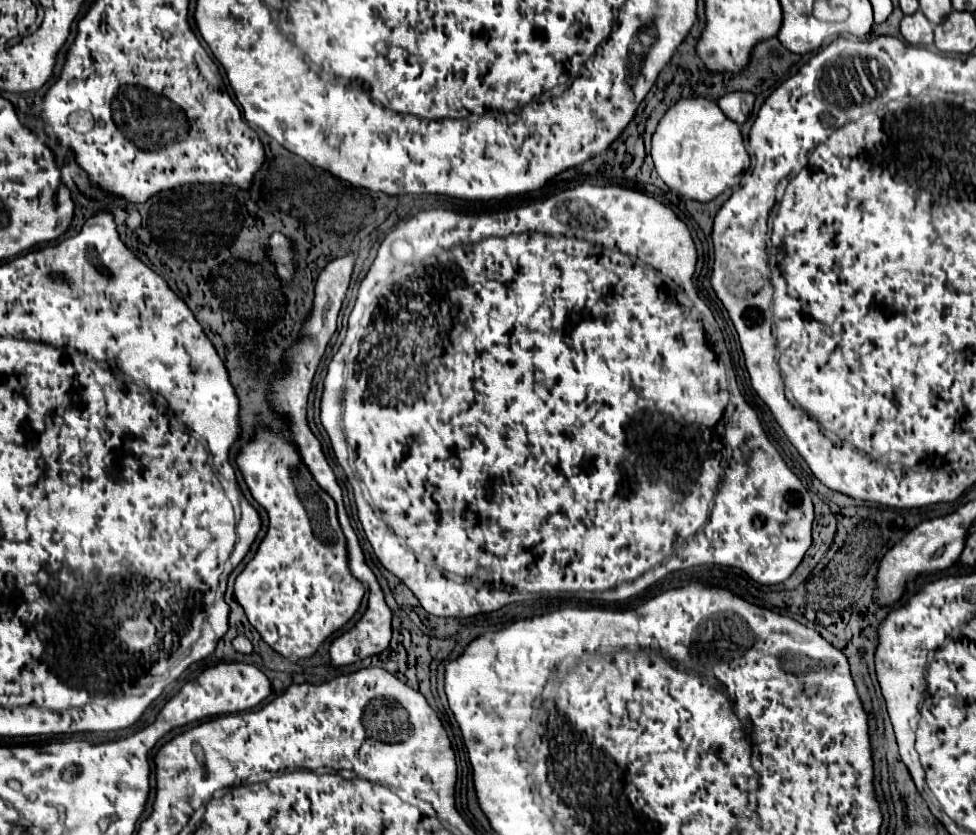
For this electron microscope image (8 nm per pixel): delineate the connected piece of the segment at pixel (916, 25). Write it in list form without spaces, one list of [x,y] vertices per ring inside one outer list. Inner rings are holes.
[[[916,11],[914,15],[906,15],[900,23],[900,31],[902,31],[902,37],[910,45],[928,47],[934,43],[934,27],[930,25],[930,21],[920,11]]]

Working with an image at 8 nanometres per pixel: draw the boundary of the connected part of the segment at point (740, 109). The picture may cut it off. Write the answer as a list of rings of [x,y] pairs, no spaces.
[[[734,91],[734,93],[726,93],[720,101],[718,101],[720,109],[736,123],[744,123],[754,107],[754,95],[748,91]]]

